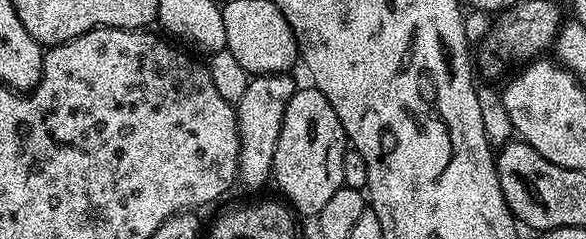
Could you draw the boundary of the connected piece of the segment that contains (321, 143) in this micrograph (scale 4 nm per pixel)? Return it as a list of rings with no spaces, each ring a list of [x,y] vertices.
[[[307,85],[304,91],[303,88],[296,89],[289,105],[285,105],[285,121],[281,121],[281,133],[277,137],[275,166],[273,168],[274,186],[277,185],[283,190],[284,197],[282,196],[282,198],[296,212],[318,213],[329,202],[329,197],[333,197],[333,193],[337,193],[337,189],[343,186],[341,161],[345,161],[347,150],[349,150],[347,134],[332,103],[313,85]]]

